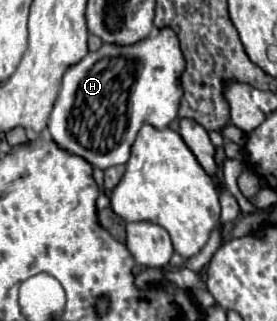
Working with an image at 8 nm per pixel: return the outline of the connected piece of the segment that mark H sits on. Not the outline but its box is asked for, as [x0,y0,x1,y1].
[48,26,186,170]

